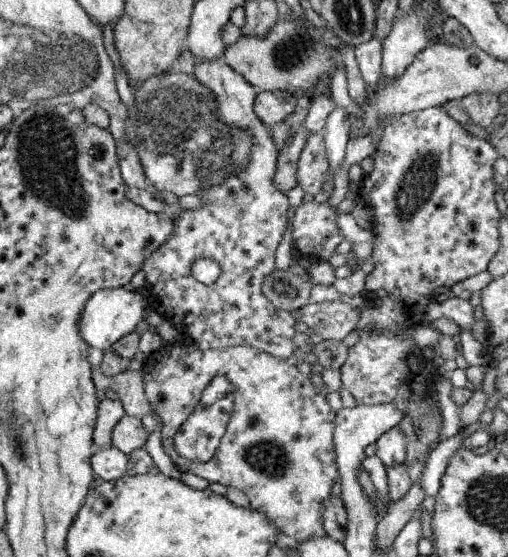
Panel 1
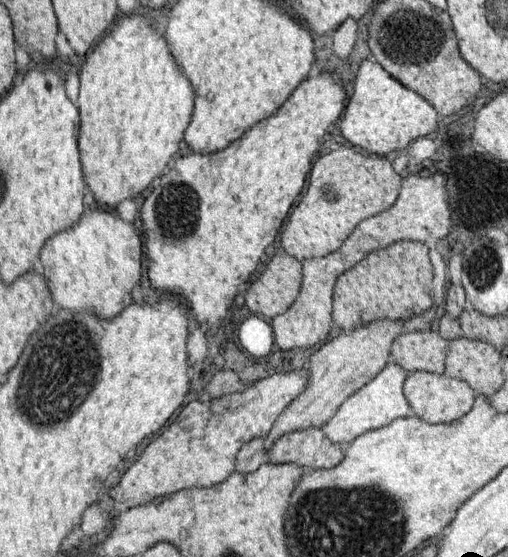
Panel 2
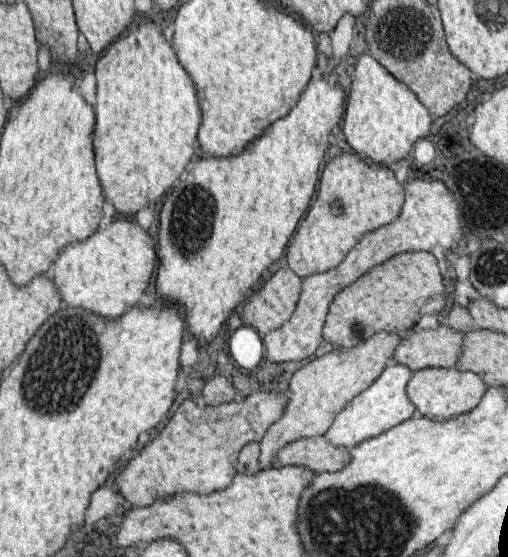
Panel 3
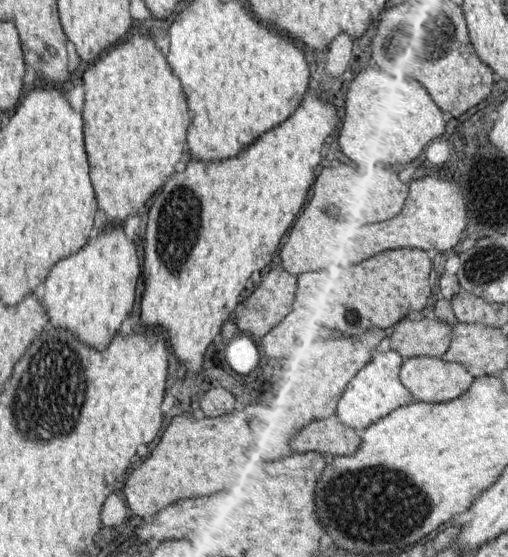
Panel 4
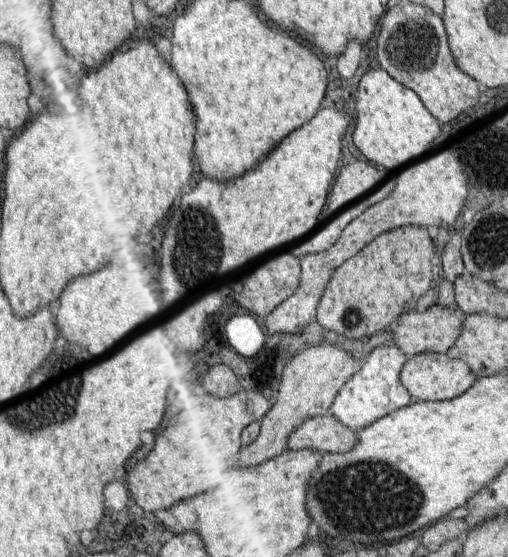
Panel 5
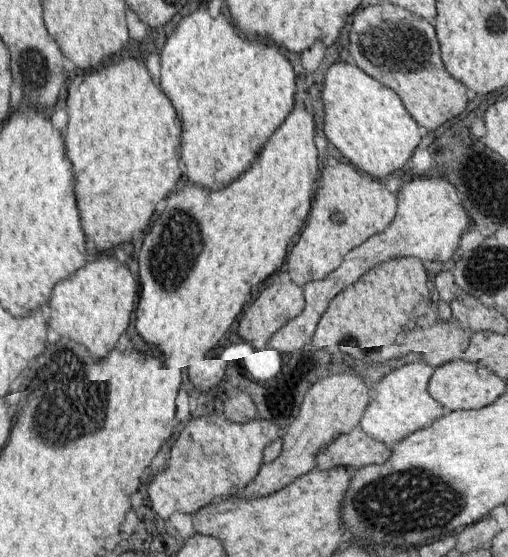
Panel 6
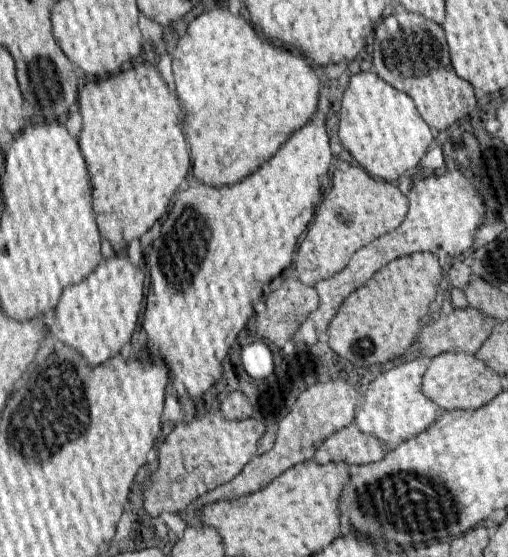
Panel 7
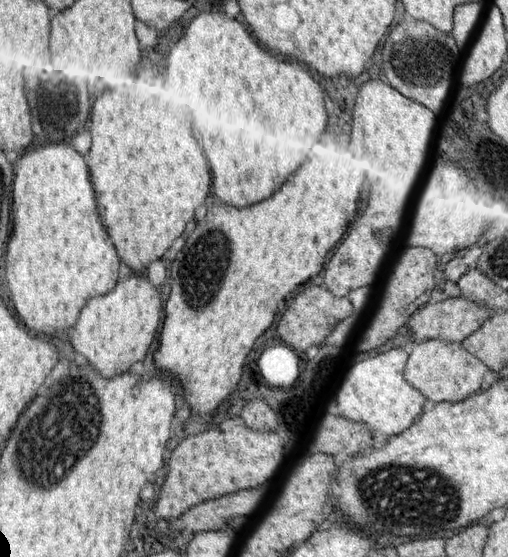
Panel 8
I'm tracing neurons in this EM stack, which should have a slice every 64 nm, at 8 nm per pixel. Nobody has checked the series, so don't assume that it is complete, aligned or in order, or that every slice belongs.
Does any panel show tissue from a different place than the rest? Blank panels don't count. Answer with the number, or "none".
1

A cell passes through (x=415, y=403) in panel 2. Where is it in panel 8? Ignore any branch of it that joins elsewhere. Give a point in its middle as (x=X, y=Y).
(x=443, y=371)

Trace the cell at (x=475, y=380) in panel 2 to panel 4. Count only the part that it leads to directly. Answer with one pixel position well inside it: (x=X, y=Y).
(x=485, y=350)

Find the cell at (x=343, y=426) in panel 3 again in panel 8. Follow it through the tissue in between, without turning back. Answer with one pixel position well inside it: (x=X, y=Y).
(x=378, y=393)

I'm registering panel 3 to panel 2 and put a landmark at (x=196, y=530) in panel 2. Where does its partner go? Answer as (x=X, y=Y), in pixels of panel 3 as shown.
(x=194, y=533)

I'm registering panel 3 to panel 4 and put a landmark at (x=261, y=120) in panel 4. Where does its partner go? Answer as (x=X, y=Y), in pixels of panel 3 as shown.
(x=270, y=116)

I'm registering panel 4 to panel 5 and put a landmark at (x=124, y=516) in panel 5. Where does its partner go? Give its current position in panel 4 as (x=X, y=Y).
(x=125, y=526)

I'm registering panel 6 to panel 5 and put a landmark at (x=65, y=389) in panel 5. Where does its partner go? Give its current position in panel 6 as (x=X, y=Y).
(x=96, y=396)

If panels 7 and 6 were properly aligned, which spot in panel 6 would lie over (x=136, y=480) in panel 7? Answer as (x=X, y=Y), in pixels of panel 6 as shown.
(x=148, y=480)

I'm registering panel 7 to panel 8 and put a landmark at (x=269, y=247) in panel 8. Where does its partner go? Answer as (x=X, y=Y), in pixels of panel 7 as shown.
(x=246, y=236)

